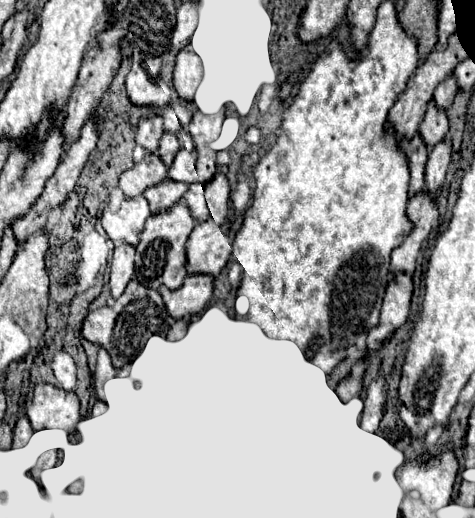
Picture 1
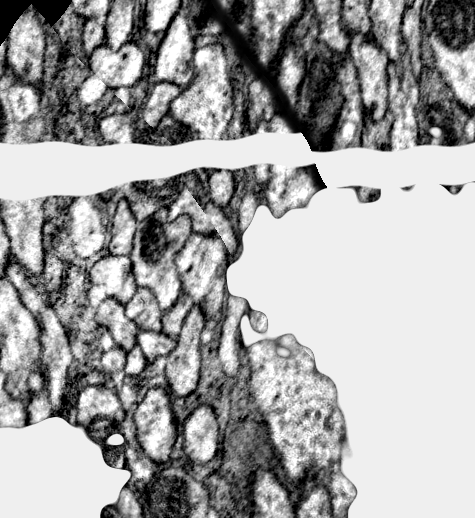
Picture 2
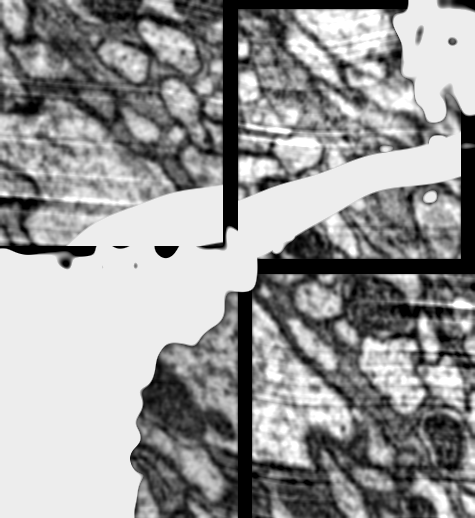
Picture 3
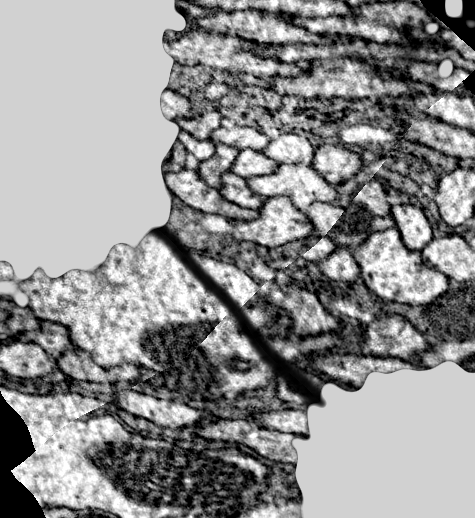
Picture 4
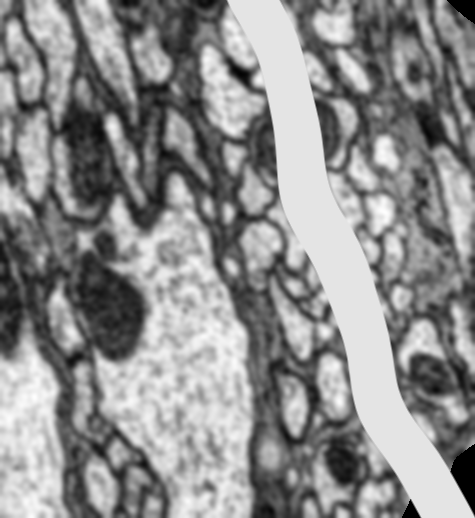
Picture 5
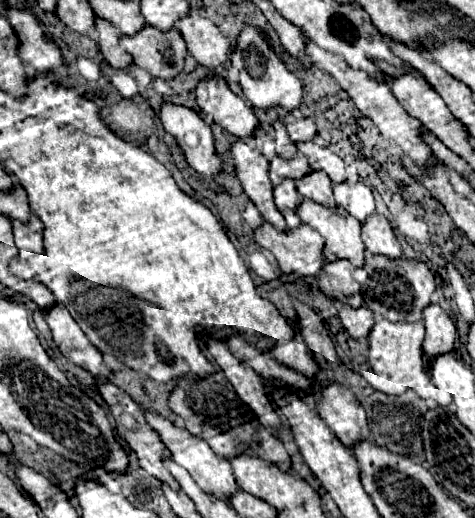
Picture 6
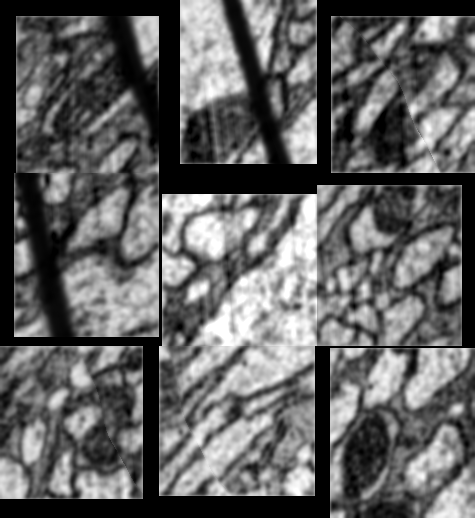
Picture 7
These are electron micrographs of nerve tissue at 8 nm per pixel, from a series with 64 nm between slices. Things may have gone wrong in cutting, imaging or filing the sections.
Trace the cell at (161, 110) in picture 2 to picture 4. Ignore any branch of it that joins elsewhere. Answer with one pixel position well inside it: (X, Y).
(410, 221)

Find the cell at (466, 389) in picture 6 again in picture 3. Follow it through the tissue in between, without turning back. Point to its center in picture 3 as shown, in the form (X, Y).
(443, 379)

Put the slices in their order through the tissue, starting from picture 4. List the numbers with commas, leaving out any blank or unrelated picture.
4, 6, 5, 7, 2, 1, 3

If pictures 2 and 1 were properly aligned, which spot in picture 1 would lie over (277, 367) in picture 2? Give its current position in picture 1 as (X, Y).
(299, 137)

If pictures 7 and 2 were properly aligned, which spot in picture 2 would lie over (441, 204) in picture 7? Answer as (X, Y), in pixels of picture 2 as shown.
(137, 469)

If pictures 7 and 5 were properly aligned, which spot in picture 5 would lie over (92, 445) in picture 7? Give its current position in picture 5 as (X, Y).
(324, 117)

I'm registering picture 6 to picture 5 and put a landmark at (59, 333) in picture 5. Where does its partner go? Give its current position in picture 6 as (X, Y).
(69, 347)

